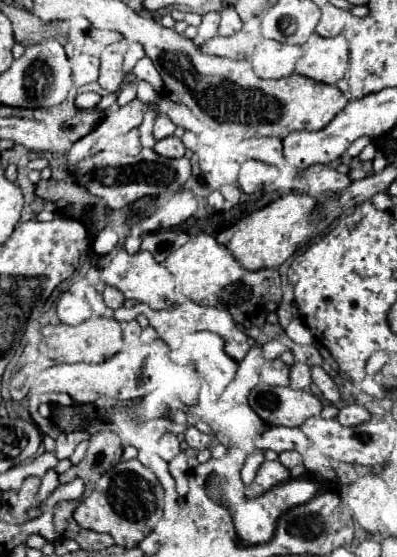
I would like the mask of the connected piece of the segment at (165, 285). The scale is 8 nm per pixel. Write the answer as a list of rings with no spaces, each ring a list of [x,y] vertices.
[[[119,248],[111,256],[109,264],[101,270],[101,280],[105,284],[119,288],[127,298],[145,302],[153,310],[163,310],[167,298],[173,296],[173,290],[175,290],[175,280],[169,274],[169,270],[163,264],[155,262],[155,258],[149,252],[141,252],[141,250],[137,254],[127,254],[123,248]]]

